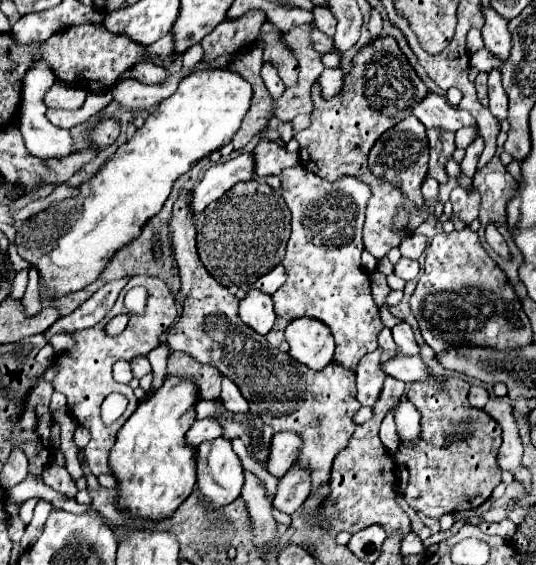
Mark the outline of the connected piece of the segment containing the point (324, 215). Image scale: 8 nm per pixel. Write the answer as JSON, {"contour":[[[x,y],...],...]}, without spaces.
{"contour":[[[301,164],[295,166],[295,168],[287,168],[281,172],[281,196],[285,198],[289,210],[291,210],[291,238],[289,238],[289,244],[287,244],[287,252],[285,252],[285,258],[283,258],[283,266],[287,270],[287,282],[285,286],[281,286],[275,294],[273,294],[273,304],[275,304],[275,314],[281,316],[281,318],[315,318],[319,322],[323,322],[325,326],[329,326],[333,338],[335,338],[335,344],[337,344],[337,350],[335,350],[333,360],[341,362],[347,370],[355,372],[355,368],[359,364],[359,360],[367,354],[367,352],[373,352],[377,350],[377,336],[379,332],[383,330],[383,322],[381,322],[381,316],[379,316],[379,306],[373,302],[371,298],[371,282],[369,282],[369,274],[361,268],[361,252],[363,252],[363,240],[361,240],[361,232],[363,232],[363,222],[365,222],[365,206],[367,206],[367,200],[371,198],[371,188],[357,180],[357,178],[351,178],[351,176],[341,176],[339,180],[335,182],[327,182],[325,178],[319,178],[315,176],[311,170],[303,168]]]}

